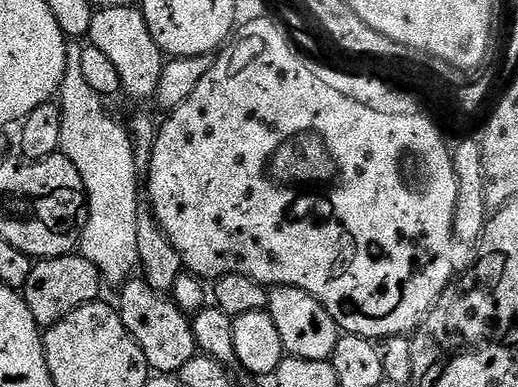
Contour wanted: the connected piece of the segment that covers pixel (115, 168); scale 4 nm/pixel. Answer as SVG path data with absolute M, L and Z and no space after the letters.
M69 44L66 75L60 84L58 104L62 139L59 152L78 167L78 175L82 175L84 190L88 192L79 256L90 259L90 263L98 267L101 278L116 287L129 280L138 265L138 211L142 189L136 186L136 151L129 130L125 126L124 130L108 114L105 98L86 83L80 50L79 44Z

